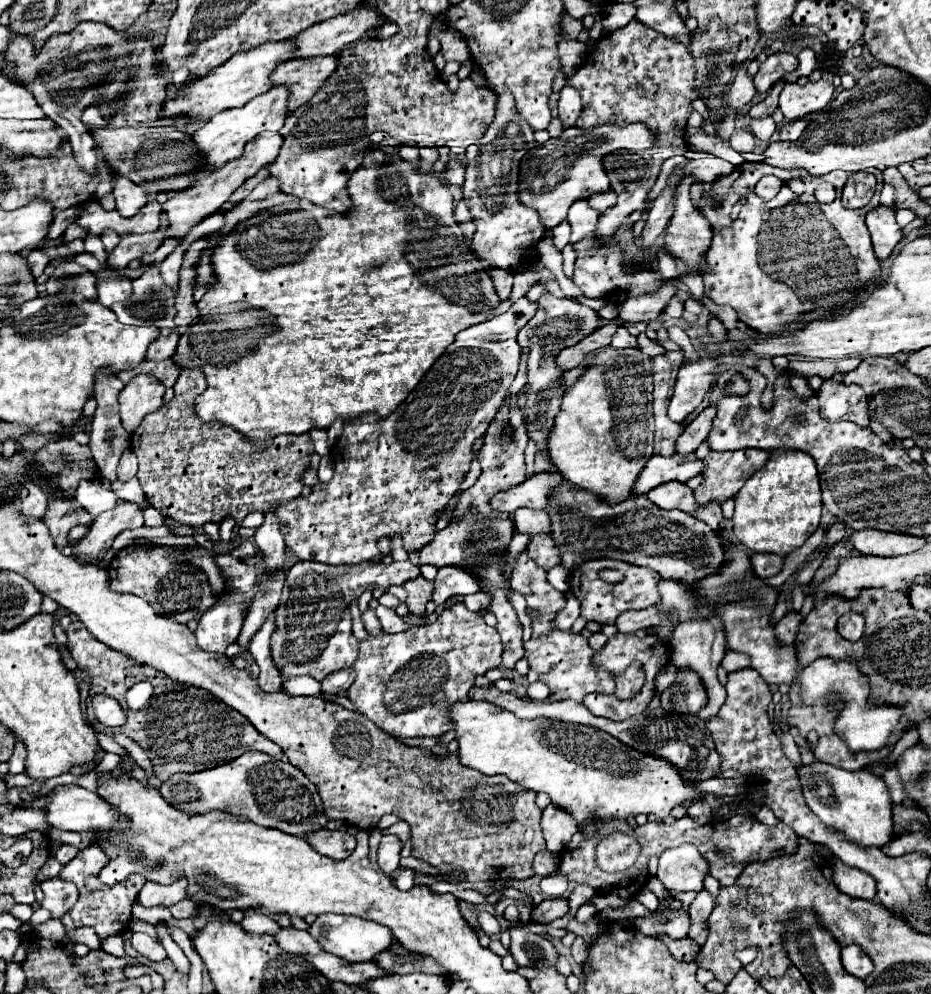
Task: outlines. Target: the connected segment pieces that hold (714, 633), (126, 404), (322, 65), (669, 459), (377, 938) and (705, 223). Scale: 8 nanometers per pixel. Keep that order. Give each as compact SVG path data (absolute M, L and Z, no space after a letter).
M695 620L695 622L679 624L675 628L673 640L671 640L671 662L677 668L685 666L685 668L693 670L701 678L705 692L707 692L707 698L709 698L707 706L699 712L701 720L709 720L709 718L717 716L719 708L725 702L725 688L717 680L717 668L719 668L723 656L725 656L725 636L721 636L721 624L717 624L717 620L709 620L709 622L697 622Z
M135 376L119 392L119 414L129 434L141 424L147 414L157 412L161 408L161 386L151 386L151 382L155 382L151 376Z
M337 56L285 60L273 72L273 86L293 84L293 96L289 98L289 108L299 108L323 86L323 82L335 72L335 68L337 68Z
M695 452L673 456L651 456L641 472L641 478L637 478L633 494L647 494L655 486L665 484L669 480L687 482L689 478L701 474L703 466L705 460L697 458Z
M321 914L311 924L309 934L317 938L317 942L331 954L349 960L349 962L371 962L381 952L389 950L393 942L393 934L387 926L377 924L373 920L363 920L359 916L347 916L347 914Z
M687 176L675 192L675 212L665 230L665 250L687 262L689 270L697 270L701 254L711 244L711 224L699 208L691 204L693 176Z

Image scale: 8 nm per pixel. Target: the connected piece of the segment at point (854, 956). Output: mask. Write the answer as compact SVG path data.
M855 944L845 946L841 950L841 960L843 960L843 968L857 978L865 978L873 970L871 958L867 954L863 954L863 950L857 948Z

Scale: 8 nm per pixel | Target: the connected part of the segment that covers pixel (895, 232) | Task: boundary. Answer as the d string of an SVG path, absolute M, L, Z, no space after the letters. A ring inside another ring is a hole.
M879 204L865 216L865 222L869 228L877 258L887 260L891 256L893 248L897 246L897 242L903 238L901 226L895 220L895 210Z

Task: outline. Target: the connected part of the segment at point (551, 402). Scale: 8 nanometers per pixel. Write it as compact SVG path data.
M547 292L539 298L537 314L517 334L519 348L529 350L527 352L527 384L525 384L527 388L525 390L525 398L527 398L525 428L527 428L529 440L535 442L537 448L541 448L539 444L549 442L555 416L559 414L561 400L567 392L567 388L563 386L563 370L557 366L557 356L553 354L553 350L575 346L577 342L585 340L585 336L593 334L599 328L599 322L601 318L593 308L583 306L573 298L555 298Z

